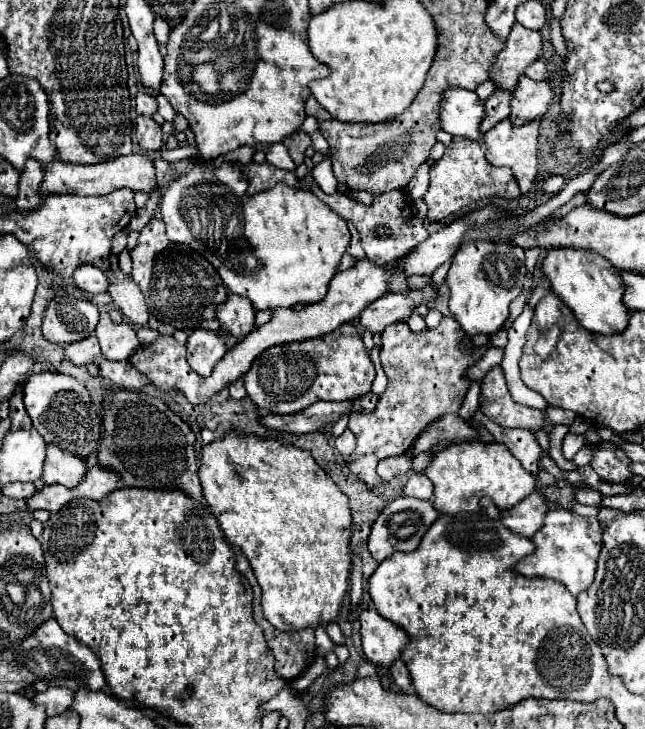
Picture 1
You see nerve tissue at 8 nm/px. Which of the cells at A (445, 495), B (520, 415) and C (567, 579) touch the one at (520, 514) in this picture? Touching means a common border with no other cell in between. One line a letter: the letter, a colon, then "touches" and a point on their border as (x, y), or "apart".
A: touches (520, 501)
B: apart
C: touches (542, 524)

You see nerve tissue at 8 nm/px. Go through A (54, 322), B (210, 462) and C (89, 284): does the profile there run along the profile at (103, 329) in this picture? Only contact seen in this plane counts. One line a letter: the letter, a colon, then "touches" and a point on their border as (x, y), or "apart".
A: touches (98, 321)
B: apart
C: apart

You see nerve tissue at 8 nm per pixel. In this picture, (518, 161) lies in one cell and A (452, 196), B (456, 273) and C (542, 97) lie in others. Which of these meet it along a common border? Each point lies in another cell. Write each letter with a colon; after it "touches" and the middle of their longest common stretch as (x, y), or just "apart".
A: touches (502, 165)
B: apart
C: touches (521, 125)

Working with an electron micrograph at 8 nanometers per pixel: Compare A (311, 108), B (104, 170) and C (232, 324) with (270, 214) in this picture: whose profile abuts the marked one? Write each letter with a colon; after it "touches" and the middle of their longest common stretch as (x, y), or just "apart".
A: apart
B: touches (159, 202)
C: touches (244, 297)

